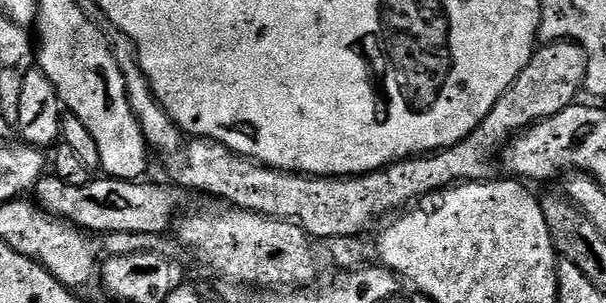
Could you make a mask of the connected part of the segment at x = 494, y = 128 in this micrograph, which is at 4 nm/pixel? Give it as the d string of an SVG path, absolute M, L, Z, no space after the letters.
M569 41L542 43L535 50L528 65L524 65L520 77L516 77L516 81L512 81L512 85L502 94L500 101L492 105L492 113L488 113L488 117L484 117L482 124L463 143L457 143L455 147L445 147L443 151L400 159L397 163L390 163L389 166L382 167L378 171L370 171L366 175L303 175L293 171L281 171L275 167L266 167L254 159L247 159L245 155L228 149L215 139L191 138L181 151L169 156L170 175L179 188L191 187L194 191L215 195L218 198L215 200L231 207L239 207L273 219L286 219L289 223L296 223L303 227L307 235L318 241L349 235L365 236L366 231L375 230L374 223L381 224L387 217L425 200L426 196L433 195L435 191L441 191L459 183L480 183L489 180L495 174L494 166L496 168L499 166L500 156L505 152L510 140L532 124L575 106L577 99L574 98L580 93L583 94L585 82L586 50L579 43Z

